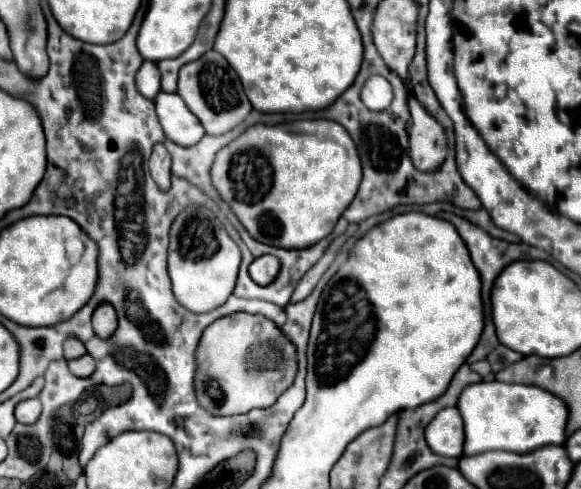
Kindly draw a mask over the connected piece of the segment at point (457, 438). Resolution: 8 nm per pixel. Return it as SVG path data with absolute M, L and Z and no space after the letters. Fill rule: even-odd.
M456 407L442 409L426 427L426 439L432 451L444 457L462 457L464 451L464 421Z

